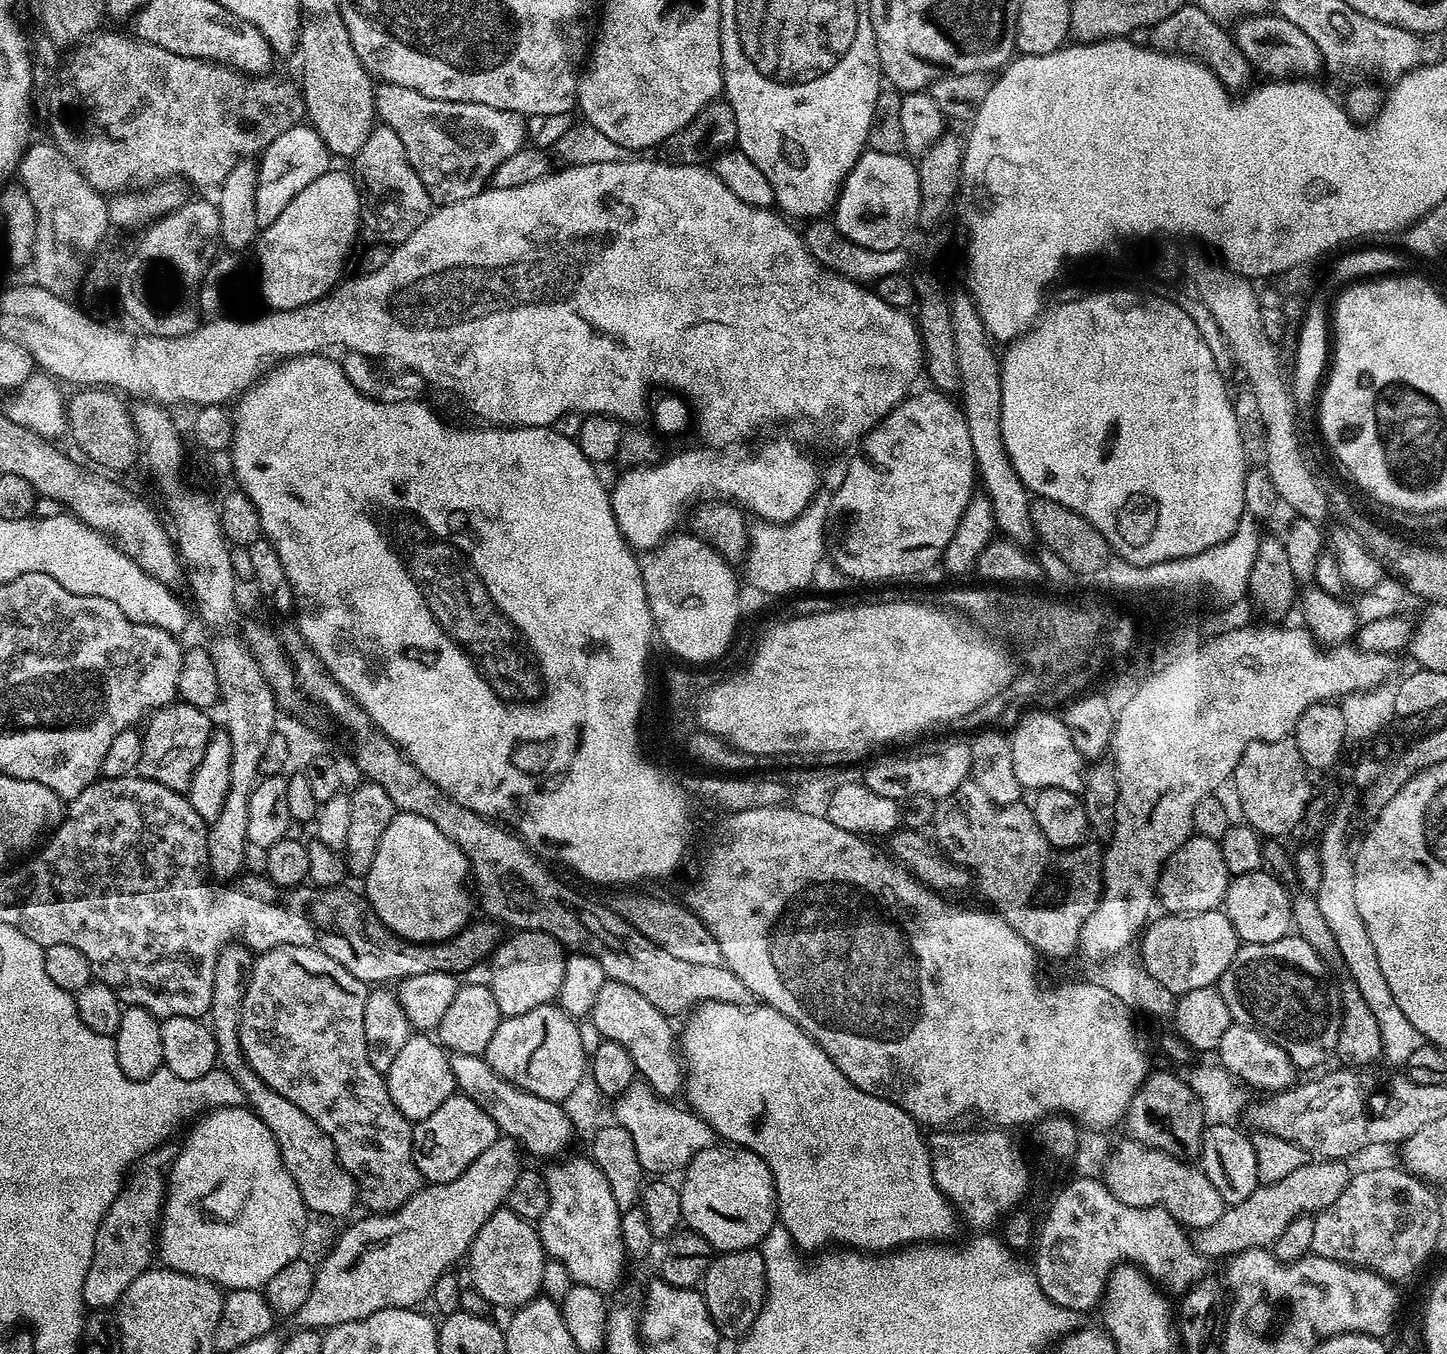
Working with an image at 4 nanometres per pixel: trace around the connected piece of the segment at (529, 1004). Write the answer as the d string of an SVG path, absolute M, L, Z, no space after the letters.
M517 931L508 941L505 939L496 945L490 956L492 968L491 990L494 1002L498 1002L501 1017L526 1014L526 1010L534 1010L534 1006L553 1003L560 995L562 974L564 973L564 958L566 949L554 937L542 932Z

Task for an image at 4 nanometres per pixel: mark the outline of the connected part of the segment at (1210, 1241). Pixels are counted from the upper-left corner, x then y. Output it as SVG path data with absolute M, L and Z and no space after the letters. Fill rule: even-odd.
M1310 1160L1278 1182L1260 1185L1250 1197L1227 1207L1216 1222L1195 1229L1191 1235L1193 1248L1199 1255L1211 1260L1225 1259L1246 1249L1275 1245L1277 1238L1295 1217L1327 1211L1338 1200L1338 1194L1346 1190L1350 1179L1346 1165L1344 1160Z

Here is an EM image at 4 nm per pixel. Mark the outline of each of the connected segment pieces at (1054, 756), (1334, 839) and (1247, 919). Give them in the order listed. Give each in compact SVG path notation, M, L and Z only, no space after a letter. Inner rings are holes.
M1055 711L1024 712L1015 727L1011 729L1010 739L1014 754L1014 774L1018 778L1021 789L1057 788L1077 794L1083 793L1085 761L1078 754L1078 750L1074 750L1070 730Z
M1336 816L1336 820L1330 818L1328 820L1332 823L1332 828L1324 824L1320 832L1318 851L1322 862L1322 874L1314 897L1338 944L1345 970L1350 974L1350 978L1354 978L1354 986L1362 990L1362 998L1366 998L1366 1006L1370 1006L1370 1014L1374 1014L1374 1022L1378 1022L1383 1059L1385 1061L1388 1059L1392 1063L1389 1065L1404 1066L1407 1065L1410 1054L1414 1054L1414 1050L1425 1047L1426 1041L1421 1032L1414 1030L1410 1018L1402 1014L1398 1002L1394 1002L1394 996L1386 986L1386 978L1382 978L1382 970L1378 966L1378 954L1374 954L1374 942L1370 942L1370 934L1366 934L1366 926L1362 926L1362 918L1358 918L1358 905L1354 903L1354 870L1352 869L1354 852L1351 847L1348 849L1349 832L1340 828L1340 824L1344 824L1340 816Z
M1268 870L1233 876L1229 879L1222 910L1226 918L1230 918L1241 942L1246 944L1278 942L1278 938L1287 936L1293 931L1292 896L1284 888L1285 883Z

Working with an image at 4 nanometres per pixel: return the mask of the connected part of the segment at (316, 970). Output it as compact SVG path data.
M279 944L268 952L259 953L255 957L252 971L248 977L248 989L242 1002L238 1038L240 1039L240 1050L254 1074L266 1086L270 1086L270 1090L282 1094L282 1098L286 1098L286 1102L294 1102L294 1106L298 1106L298 1110L302 1110L302 1114L306 1114L330 1138L330 1142L336 1147L336 1156L340 1159L340 1165L351 1174L356 1182L359 1203L361 1205L365 1204L369 1213L391 1214L397 1212L413 1194L420 1191L422 1177L418 1166L414 1162L414 1150L412 1149L413 1121L407 1120L398 1110L398 1106L394 1106L394 1102L388 1093L387 1079L381 1072L370 1066L370 1061L367 1058L366 1037L363 1029L363 1008L366 1006L369 991L369 985L365 984L363 980L354 978L354 974L350 974L350 970L346 970L346 966L334 962L334 958L330 958L330 954L322 954L322 950L314 950L310 946Z

